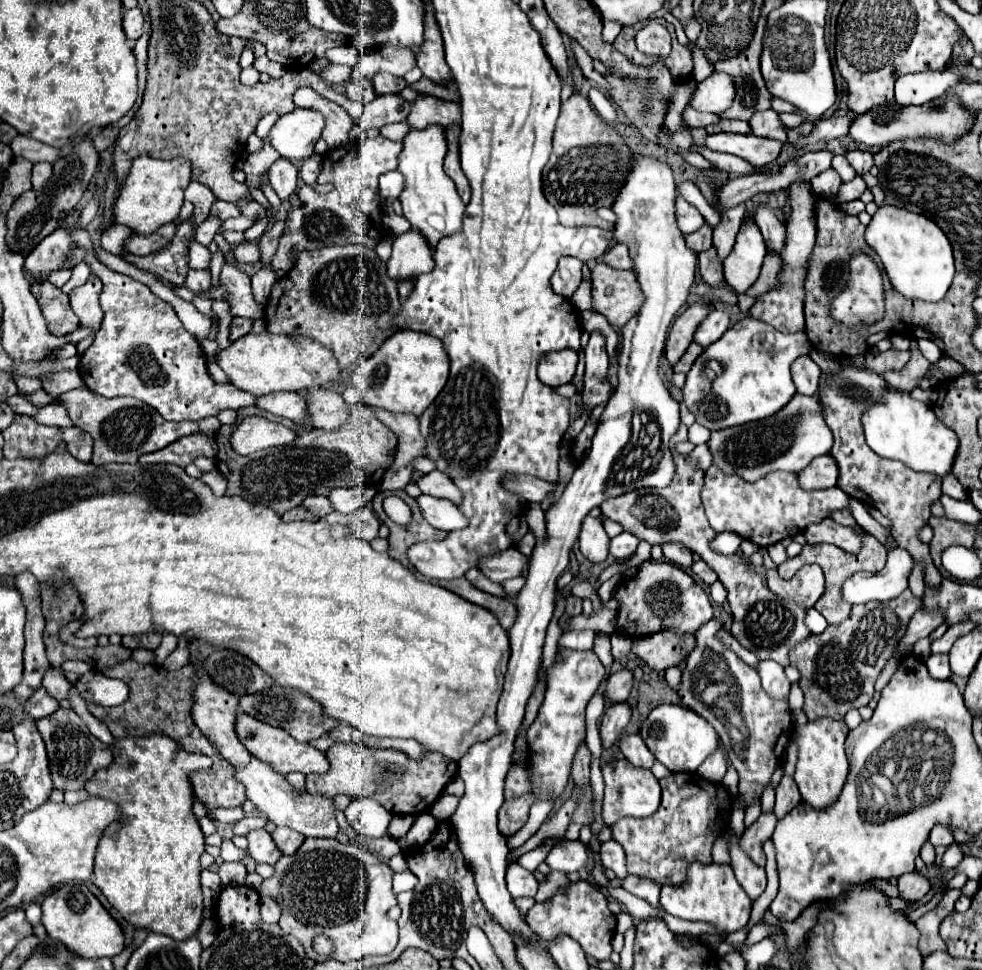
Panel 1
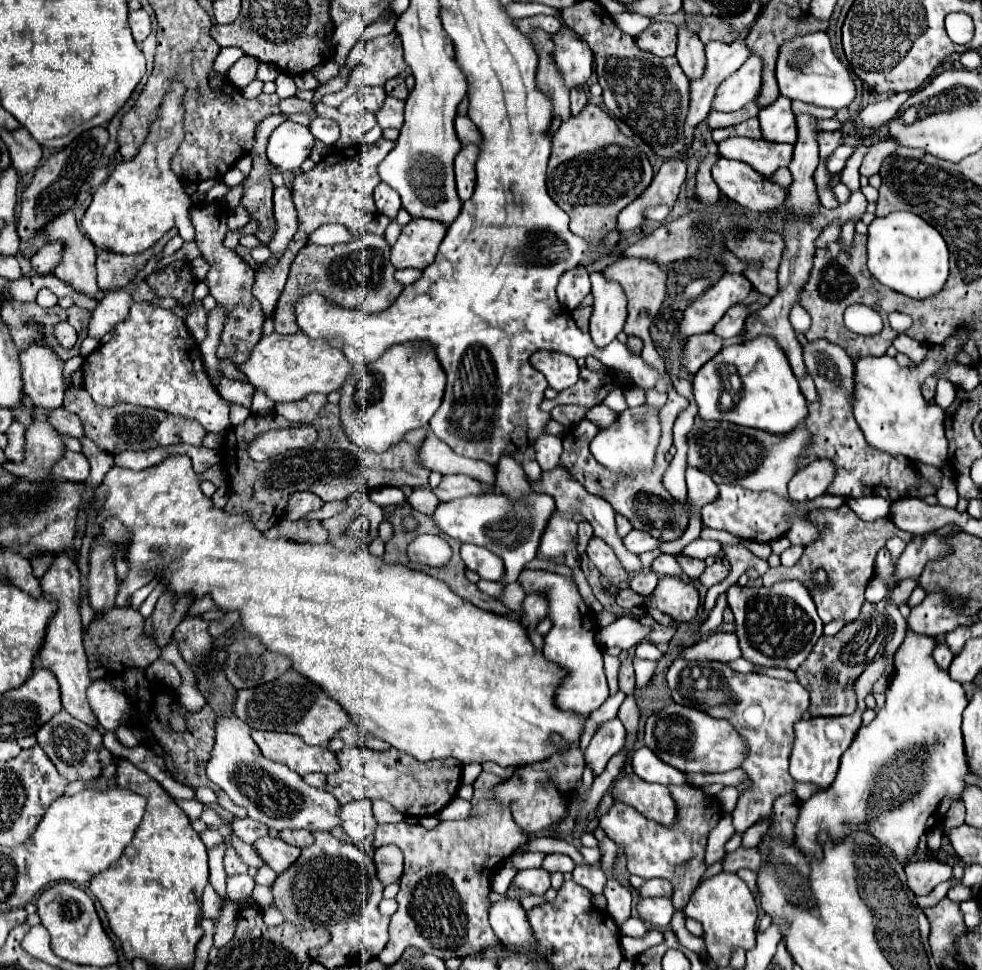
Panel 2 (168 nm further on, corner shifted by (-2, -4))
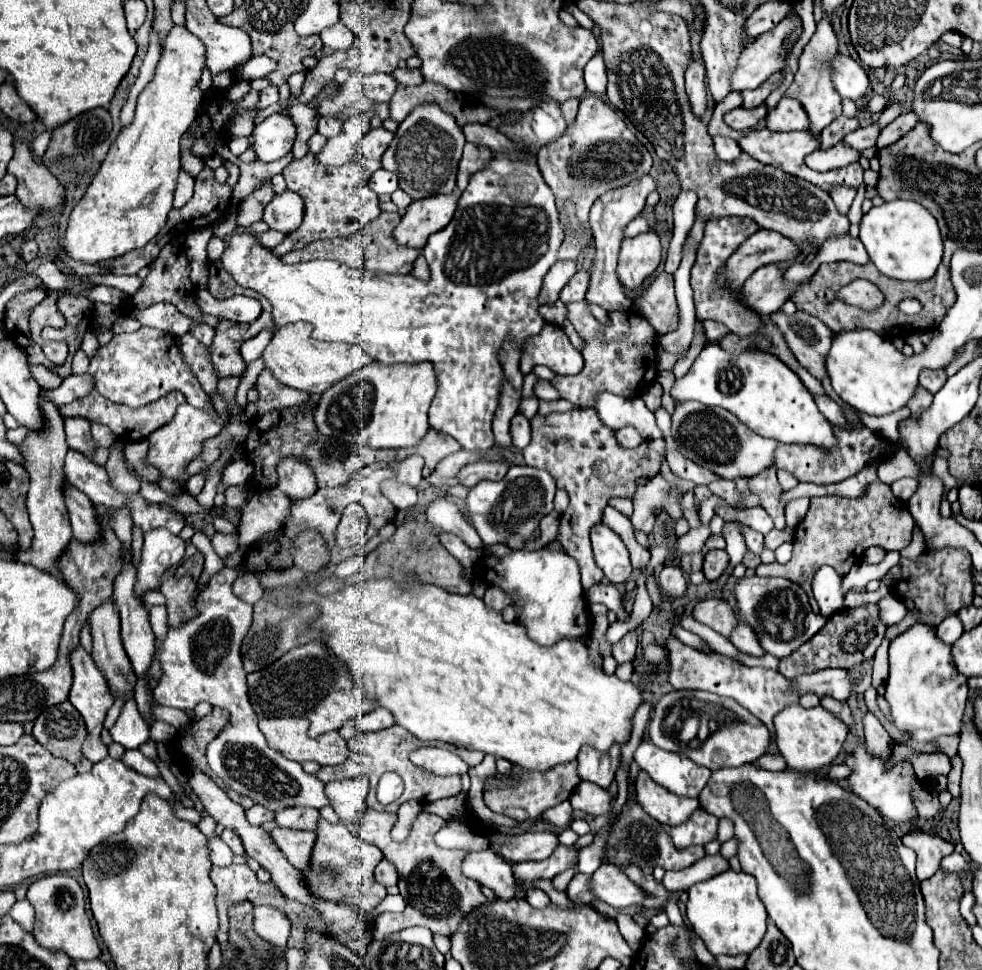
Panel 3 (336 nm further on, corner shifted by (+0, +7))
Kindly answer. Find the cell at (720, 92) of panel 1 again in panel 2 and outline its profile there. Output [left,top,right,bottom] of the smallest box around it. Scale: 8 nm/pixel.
[711,55,763,111]

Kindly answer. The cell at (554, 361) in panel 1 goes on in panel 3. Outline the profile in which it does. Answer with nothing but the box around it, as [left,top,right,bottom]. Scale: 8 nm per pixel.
[521,324,583,374]

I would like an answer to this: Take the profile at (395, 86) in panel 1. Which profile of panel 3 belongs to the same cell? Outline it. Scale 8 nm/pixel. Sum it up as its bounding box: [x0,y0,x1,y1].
[393,68,423,86]

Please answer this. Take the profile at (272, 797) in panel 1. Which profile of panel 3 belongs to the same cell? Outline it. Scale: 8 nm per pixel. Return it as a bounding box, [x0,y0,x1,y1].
[153,568,329,812]

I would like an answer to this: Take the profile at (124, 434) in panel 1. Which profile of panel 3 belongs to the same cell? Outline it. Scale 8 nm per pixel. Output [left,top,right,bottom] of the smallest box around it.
[59,390,185,442]

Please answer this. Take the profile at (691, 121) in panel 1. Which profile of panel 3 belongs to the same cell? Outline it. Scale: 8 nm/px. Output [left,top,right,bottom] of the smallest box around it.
[743,72,783,108]

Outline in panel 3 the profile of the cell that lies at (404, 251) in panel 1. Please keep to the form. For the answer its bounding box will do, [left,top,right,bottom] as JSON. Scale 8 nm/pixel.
[395,192,459,250]

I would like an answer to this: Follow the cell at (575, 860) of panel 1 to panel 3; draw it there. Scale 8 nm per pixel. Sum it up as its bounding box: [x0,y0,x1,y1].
[489,832,559,862]

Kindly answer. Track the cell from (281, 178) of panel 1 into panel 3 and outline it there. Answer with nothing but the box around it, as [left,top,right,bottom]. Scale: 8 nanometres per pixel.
[263,190,303,234]

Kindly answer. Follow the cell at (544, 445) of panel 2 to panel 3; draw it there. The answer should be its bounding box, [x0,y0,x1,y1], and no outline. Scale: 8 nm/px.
[519,396,537,420]

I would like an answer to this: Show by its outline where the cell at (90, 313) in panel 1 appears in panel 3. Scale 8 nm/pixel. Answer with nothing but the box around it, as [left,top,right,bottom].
[7,140,63,212]

